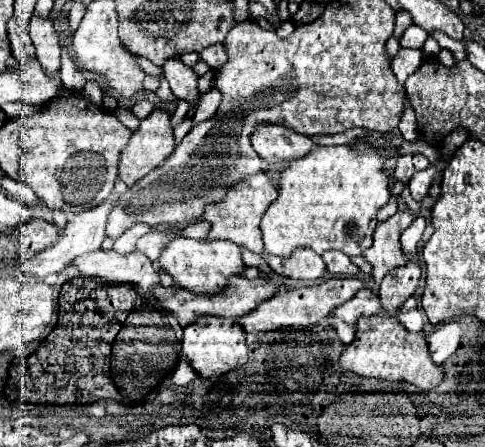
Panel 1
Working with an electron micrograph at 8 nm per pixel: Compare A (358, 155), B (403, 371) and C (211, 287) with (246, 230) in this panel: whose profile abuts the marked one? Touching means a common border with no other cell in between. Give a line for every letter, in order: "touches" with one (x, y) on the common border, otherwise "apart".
A: touches (263, 216)
B: apart
C: touches (223, 239)

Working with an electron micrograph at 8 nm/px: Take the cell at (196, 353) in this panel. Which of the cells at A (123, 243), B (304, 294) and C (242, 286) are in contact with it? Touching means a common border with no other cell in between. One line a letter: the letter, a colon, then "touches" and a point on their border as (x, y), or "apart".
A: apart
B: touches (241, 325)
C: touches (210, 315)

